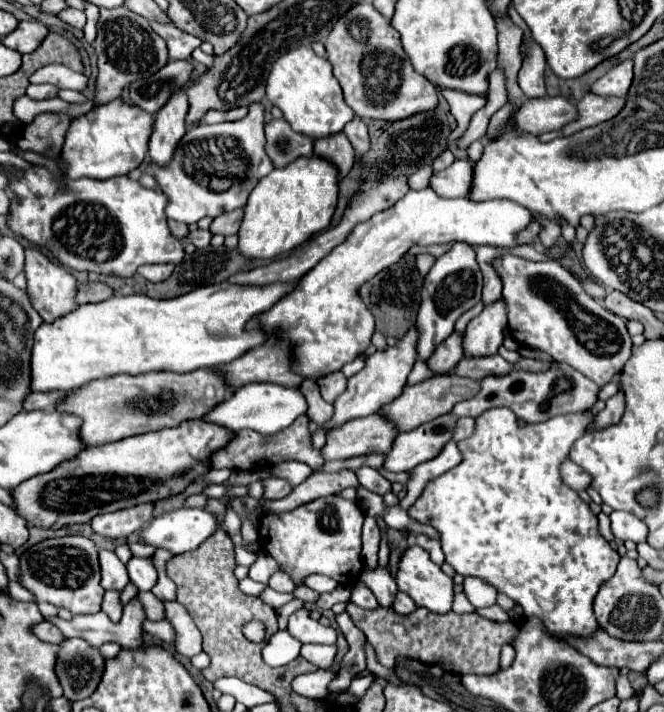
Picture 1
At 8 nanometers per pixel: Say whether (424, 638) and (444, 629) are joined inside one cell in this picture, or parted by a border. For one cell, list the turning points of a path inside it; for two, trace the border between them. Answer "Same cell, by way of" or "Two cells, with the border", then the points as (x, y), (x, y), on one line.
Same cell, by way of (430, 634)

